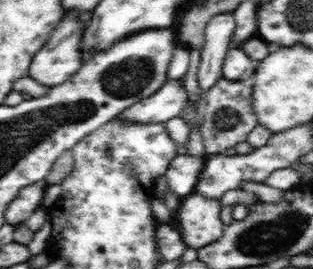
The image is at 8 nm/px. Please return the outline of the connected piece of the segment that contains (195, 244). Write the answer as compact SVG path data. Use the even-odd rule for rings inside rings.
M196 192L181 199L180 207L173 215L171 224L178 231L186 249L198 250L223 236L225 224L219 219L221 208L220 199L204 199L202 195L198 195Z

